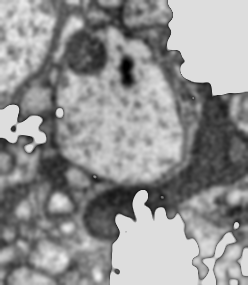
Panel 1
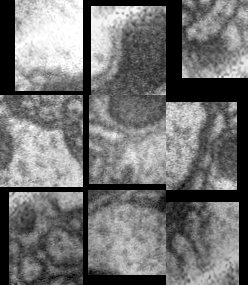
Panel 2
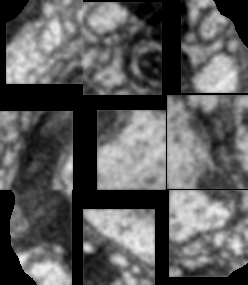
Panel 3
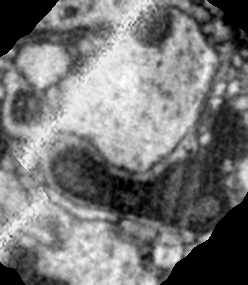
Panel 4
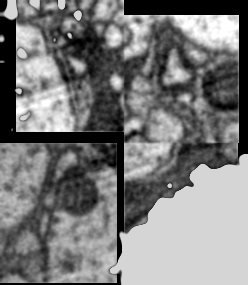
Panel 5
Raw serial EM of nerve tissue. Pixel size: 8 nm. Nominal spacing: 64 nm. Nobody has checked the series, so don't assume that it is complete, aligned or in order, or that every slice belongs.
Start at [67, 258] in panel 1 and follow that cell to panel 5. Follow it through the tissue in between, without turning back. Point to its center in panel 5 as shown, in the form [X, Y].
[165, 129]

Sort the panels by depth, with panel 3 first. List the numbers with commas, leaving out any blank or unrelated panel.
3, 4, 2, 5, 1

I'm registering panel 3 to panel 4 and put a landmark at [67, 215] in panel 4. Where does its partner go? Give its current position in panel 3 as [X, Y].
[41, 71]

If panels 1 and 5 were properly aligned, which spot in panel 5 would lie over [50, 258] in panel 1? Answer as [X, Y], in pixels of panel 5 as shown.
[165, 130]

